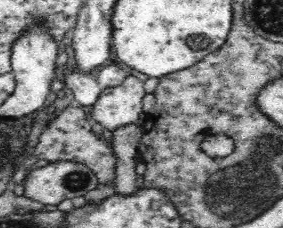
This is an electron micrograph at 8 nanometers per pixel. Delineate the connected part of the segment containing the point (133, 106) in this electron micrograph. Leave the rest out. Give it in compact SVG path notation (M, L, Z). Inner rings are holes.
M128 75L122 84L105 88L90 108L90 119L112 132L143 118L144 83Z

